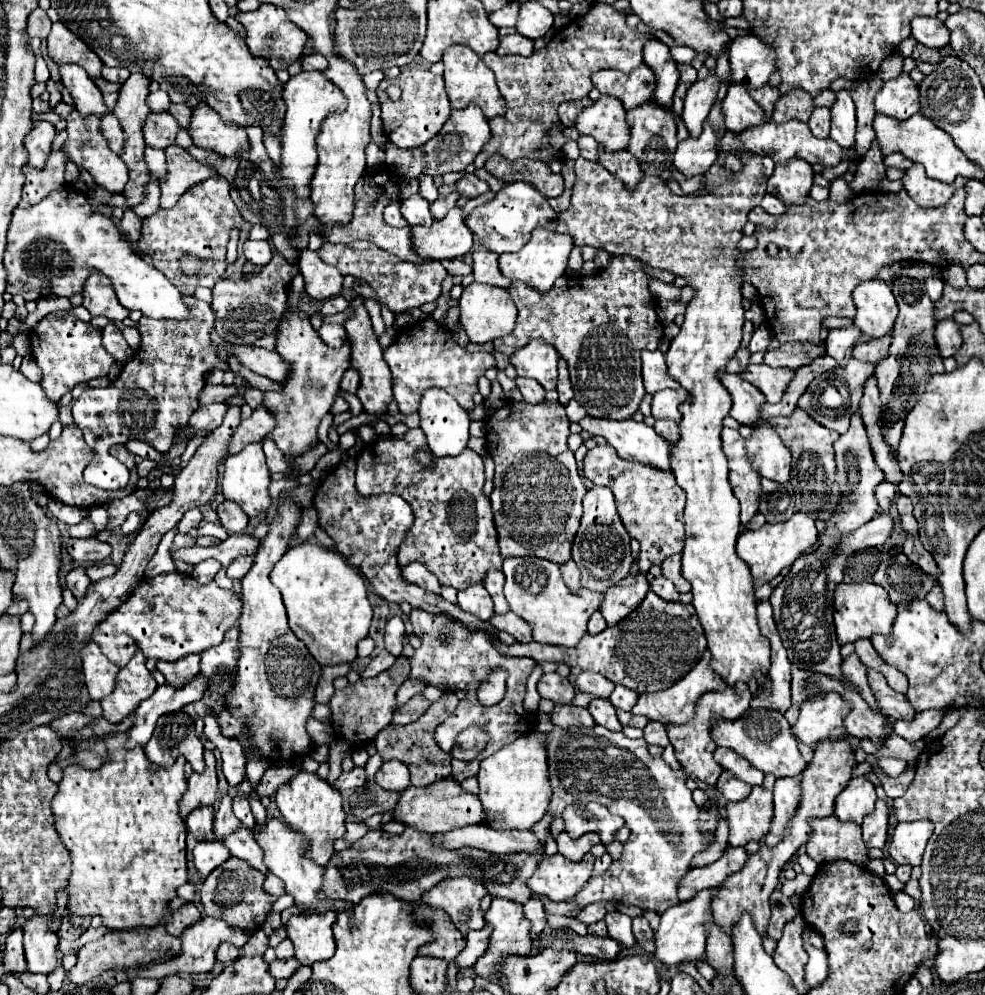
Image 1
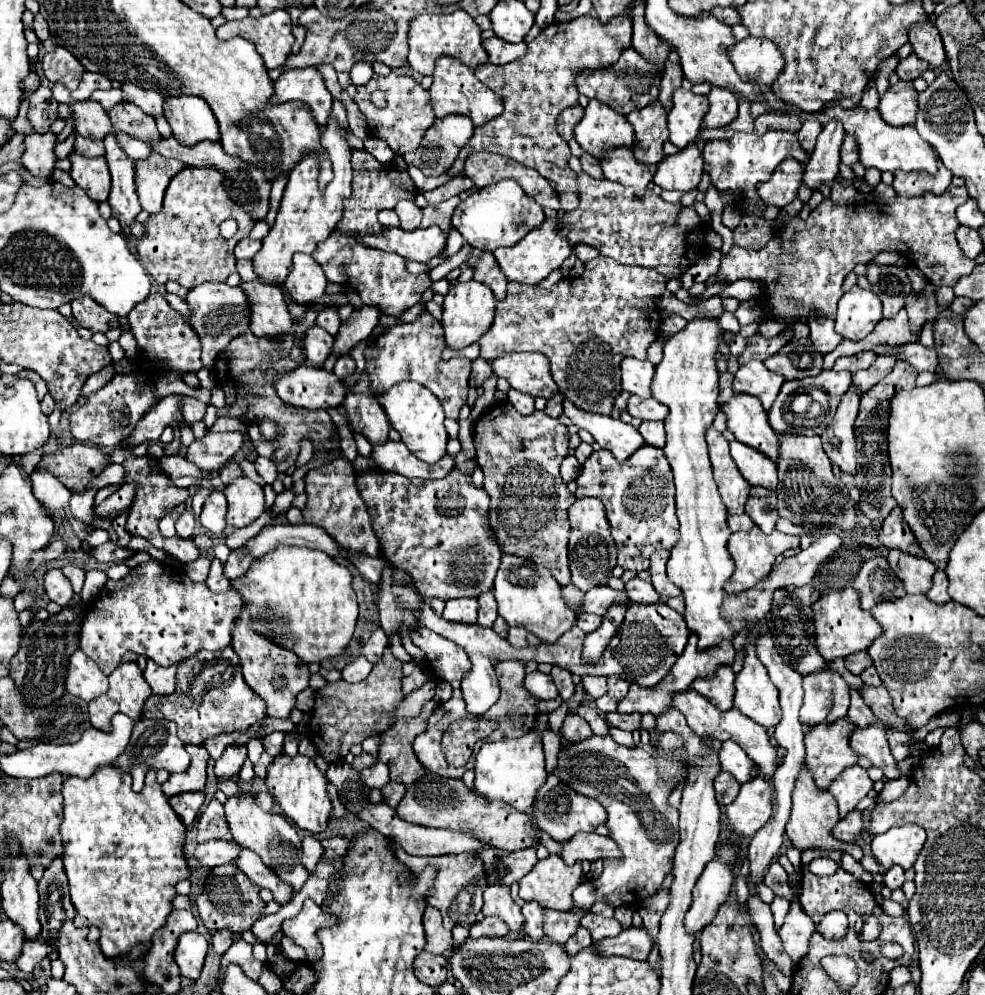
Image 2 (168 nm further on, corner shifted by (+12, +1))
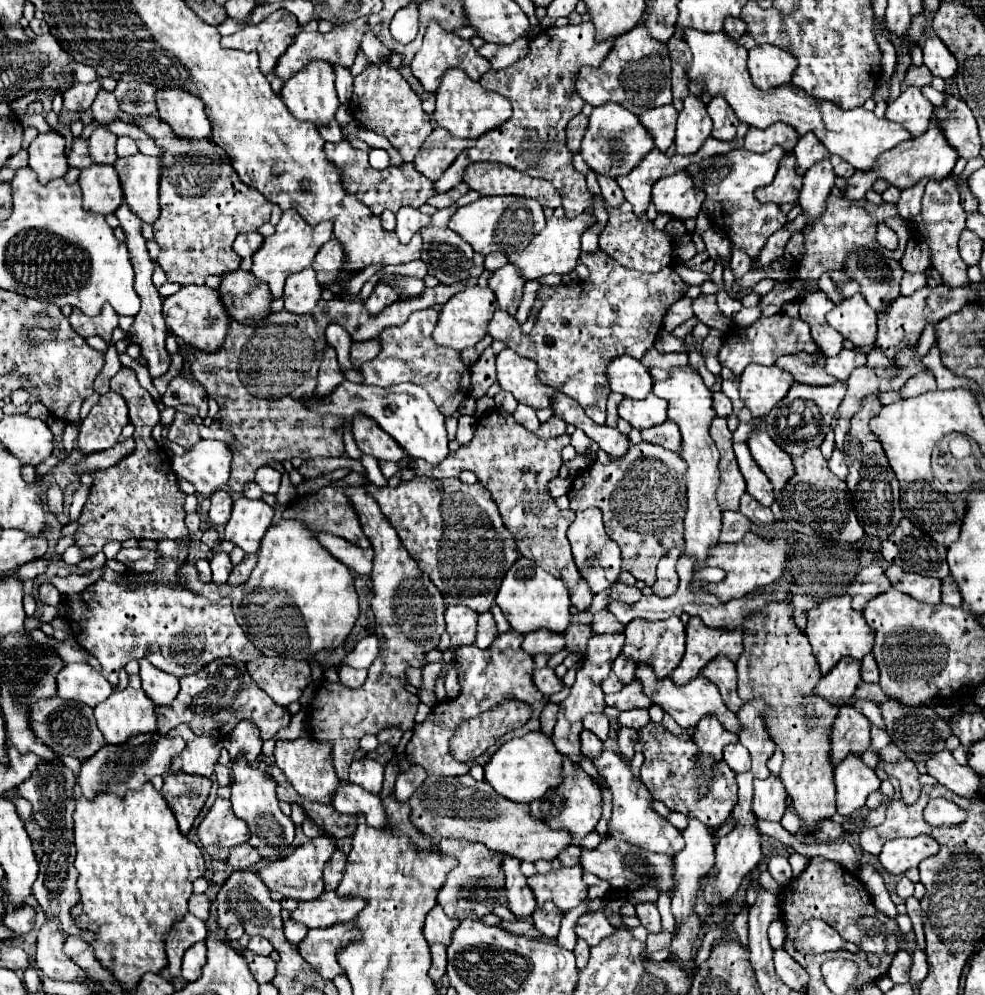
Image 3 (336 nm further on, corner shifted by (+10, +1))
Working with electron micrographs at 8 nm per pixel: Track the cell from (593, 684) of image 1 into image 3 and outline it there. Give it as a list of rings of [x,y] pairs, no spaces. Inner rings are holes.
[[[613,673],[601,683],[601,689],[603,689],[605,695],[609,695],[609,693],[617,693],[617,691],[621,691],[621,687],[623,687],[623,683],[621,683]]]

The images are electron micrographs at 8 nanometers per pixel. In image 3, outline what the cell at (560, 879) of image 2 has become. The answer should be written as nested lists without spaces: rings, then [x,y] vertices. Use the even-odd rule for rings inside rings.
[[[579,865],[561,867],[545,875],[535,873],[527,877],[527,883],[537,899],[537,905],[553,901],[563,913],[577,907],[587,897],[587,885],[583,883],[583,869]]]

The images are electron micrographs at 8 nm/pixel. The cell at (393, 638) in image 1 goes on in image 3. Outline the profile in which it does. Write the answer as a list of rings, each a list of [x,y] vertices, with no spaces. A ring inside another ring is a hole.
[[[367,635],[345,657],[343,665],[351,665],[355,669],[363,669],[363,667],[369,667],[377,659],[377,655],[379,655],[379,639],[377,639],[377,635]]]

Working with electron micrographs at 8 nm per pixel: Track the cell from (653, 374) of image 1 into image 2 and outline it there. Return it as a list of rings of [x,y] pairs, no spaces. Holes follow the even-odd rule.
[[[627,357],[621,361],[621,389],[631,393],[631,395],[639,395],[639,397],[651,397],[651,381],[653,381],[653,373],[655,367],[643,359],[633,359]]]

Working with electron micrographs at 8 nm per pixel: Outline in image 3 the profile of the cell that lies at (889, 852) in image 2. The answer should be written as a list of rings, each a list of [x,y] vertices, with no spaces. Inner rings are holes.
[[[917,835],[909,839],[889,839],[879,853],[881,865],[893,873],[903,875],[907,869],[917,867],[925,857],[935,855],[939,849],[937,841],[931,835]]]

